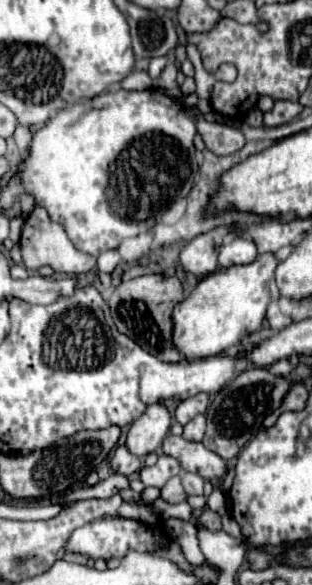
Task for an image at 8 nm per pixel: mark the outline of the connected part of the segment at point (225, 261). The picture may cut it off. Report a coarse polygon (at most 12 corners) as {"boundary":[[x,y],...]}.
{"boundary":[[229,238],[219,248],[219,266],[249,264],[257,258],[253,240]]}

